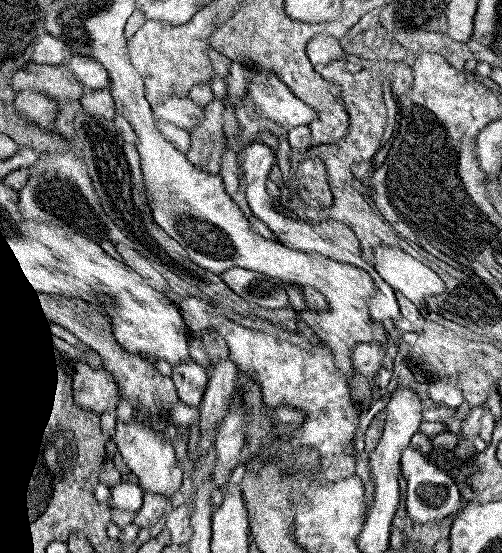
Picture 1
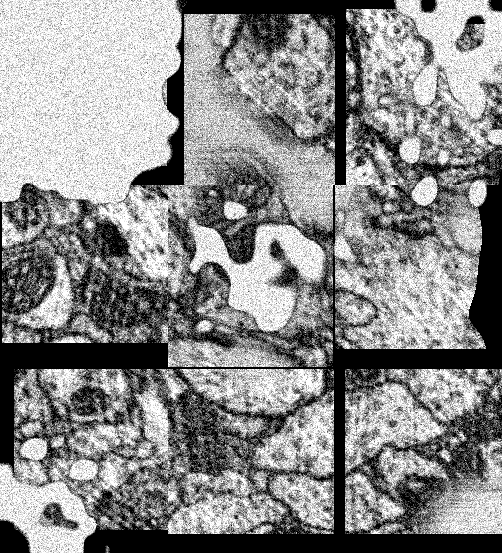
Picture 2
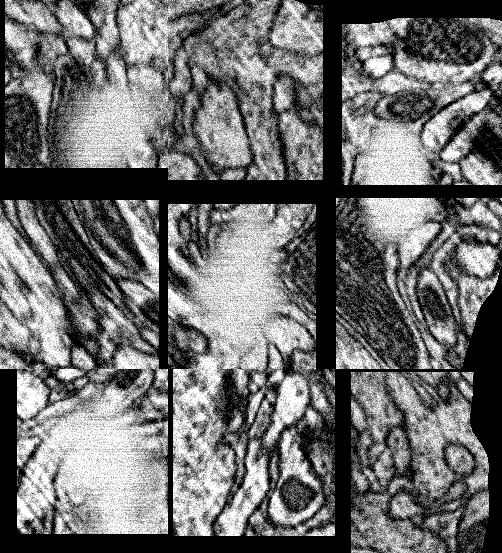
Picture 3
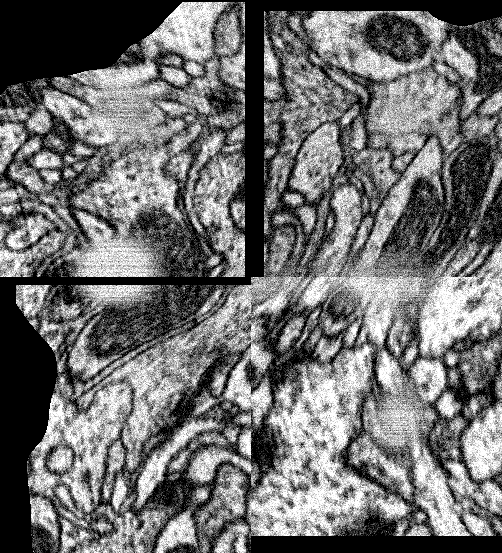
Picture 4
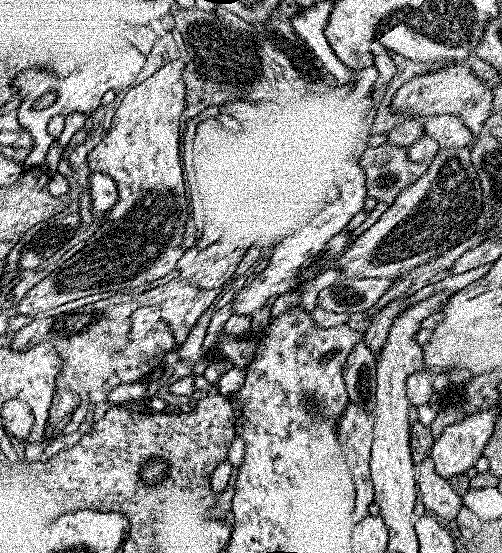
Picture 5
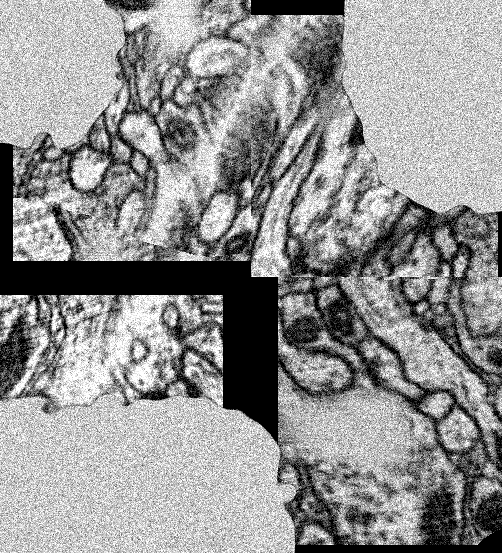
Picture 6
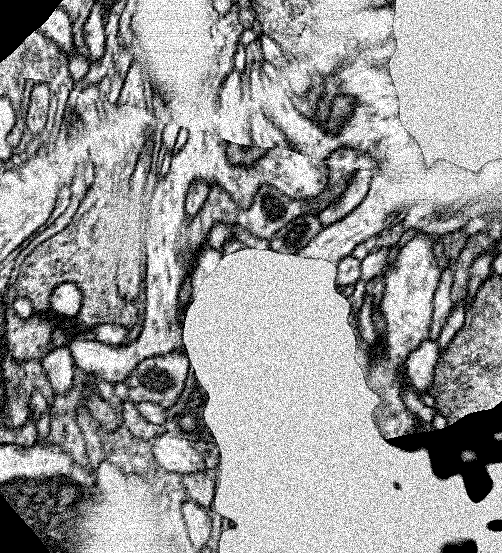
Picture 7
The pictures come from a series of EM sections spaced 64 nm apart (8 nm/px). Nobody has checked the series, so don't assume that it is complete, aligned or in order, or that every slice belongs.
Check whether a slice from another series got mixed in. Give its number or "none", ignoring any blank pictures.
2

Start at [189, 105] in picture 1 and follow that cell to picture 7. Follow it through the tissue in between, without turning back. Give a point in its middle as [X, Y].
[176, 453]

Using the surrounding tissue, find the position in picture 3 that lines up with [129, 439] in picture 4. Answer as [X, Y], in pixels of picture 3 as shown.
[378, 417]

